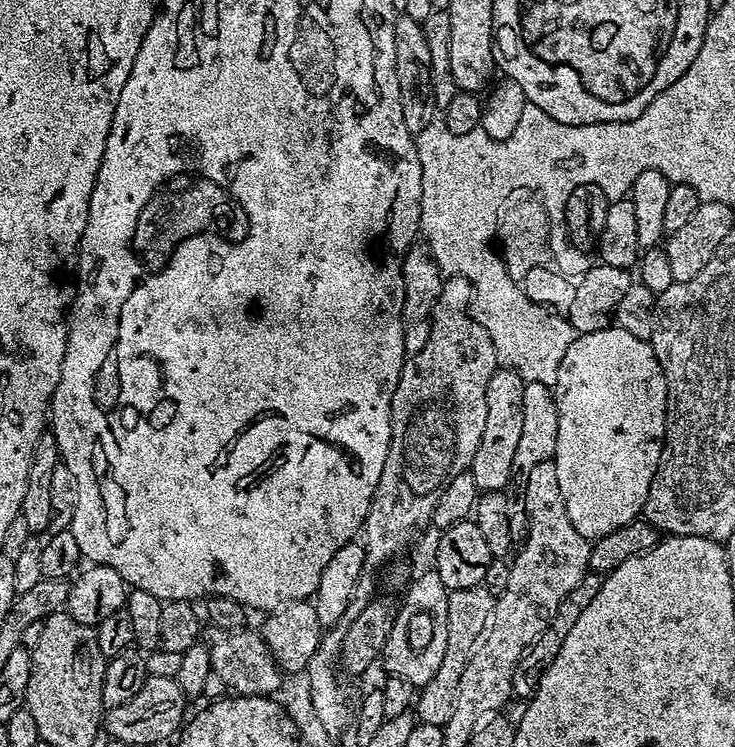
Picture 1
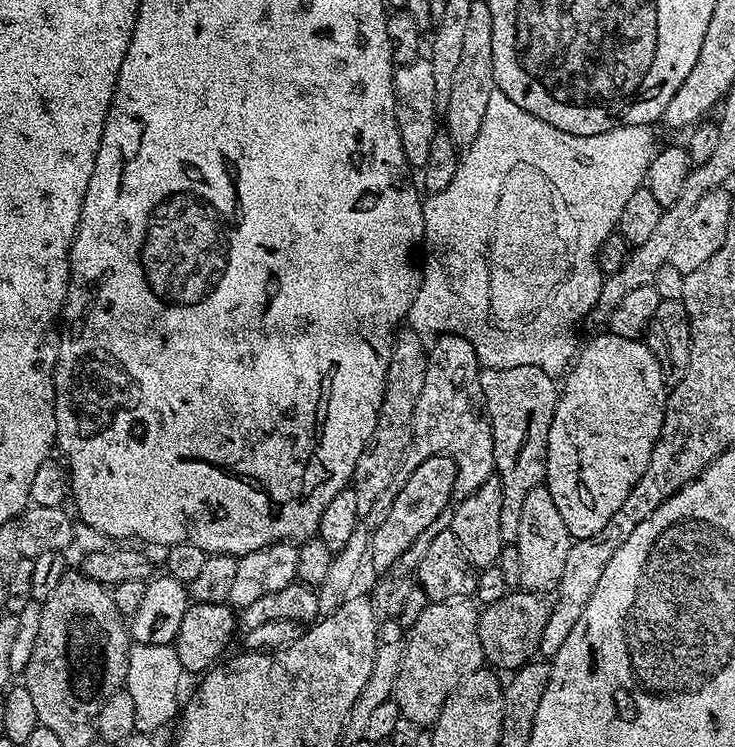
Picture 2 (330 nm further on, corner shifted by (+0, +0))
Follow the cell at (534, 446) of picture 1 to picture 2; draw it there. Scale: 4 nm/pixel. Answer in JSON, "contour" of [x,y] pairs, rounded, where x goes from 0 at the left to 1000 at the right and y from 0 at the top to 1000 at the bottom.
{"contour":[[[694,490],[693,493],[660,493],[653,499],[656,527],[661,537],[661,561],[669,572],[672,592],[672,632],[683,651],[683,695],[678,710],[683,710],[687,728],[701,728],[705,720],[705,704],[710,699],[710,672],[721,656],[741,647],[743,608],[746,606],[746,584],[750,581],[748,565],[759,537],[759,514],[744,498],[732,495],[732,490]]]}

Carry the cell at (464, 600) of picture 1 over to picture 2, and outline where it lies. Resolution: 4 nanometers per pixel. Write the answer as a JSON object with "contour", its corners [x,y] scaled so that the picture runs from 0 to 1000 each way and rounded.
{"contour":[[[642,801],[589,803],[554,842],[555,857],[552,855],[547,892],[541,897],[541,913],[533,925],[546,960],[554,968],[556,964],[561,969],[578,969],[578,972],[592,969],[596,956],[601,956],[601,945],[607,945],[607,934],[612,934],[623,913],[629,913],[634,902],[645,902],[645,897],[660,893],[656,854],[650,849],[653,822],[654,815],[649,805]]]}

